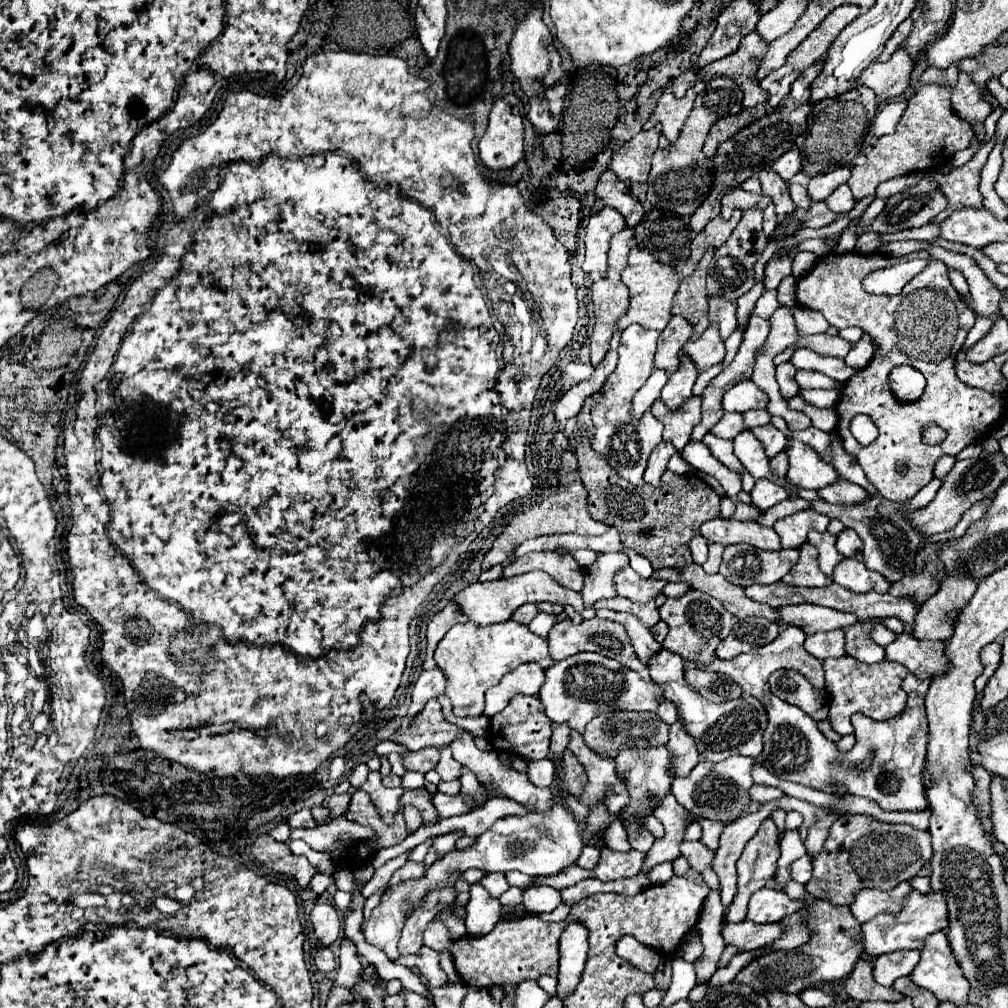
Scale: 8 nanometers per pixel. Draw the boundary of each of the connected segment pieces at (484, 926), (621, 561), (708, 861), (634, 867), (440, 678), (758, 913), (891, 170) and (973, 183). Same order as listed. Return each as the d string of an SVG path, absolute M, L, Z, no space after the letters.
M478 883L470 885L470 901L466 905L466 927L468 935L484 935L488 933L496 921L500 919L500 903L490 897L486 889Z
M602 553L598 555L596 563L586 569L586 585L582 589L582 597L586 603L586 609L582 612L584 619L591 619L595 616L592 606L598 599L610 599L616 597L616 587L614 587L614 575L622 569L628 567L630 559L626 553Z
M684 841L680 845L680 853L688 859L690 867L696 869L696 871L702 871L706 867L712 865L712 857L714 857L714 851L706 849L700 841Z
M606 849L600 863L590 871L590 877L596 877L600 881L616 881L624 877L634 877L642 871L642 865L646 861L646 853L638 853L630 849L628 853L616 853Z
M434 667L430 671L422 671L412 689L412 703L408 709L408 719L412 719L416 713L420 713L428 699L442 695L444 687L446 687L446 679L438 667Z
M764 887L764 889L758 889L750 897L746 919L752 921L752 923L758 923L758 925L778 923L786 915L796 913L798 907L800 905L796 901L792 901L784 891L778 891L778 889L772 889L772 887Z
M924 85L908 99L908 107L896 131L876 141L876 145L868 153L866 165L852 169L852 177L848 179L848 185L856 200L866 195L874 195L878 183L882 181L908 175L912 171L936 169L948 163L956 151L966 149L970 145L973 136L972 126L958 115L954 115L950 105L950 91L942 85Z
M995 135L984 143L978 153L962 167L954 169L952 173L948 175L940 175L940 173L934 173L936 175L936 181L942 189L942 193L946 195L948 199L948 207L950 209L962 209L962 207L980 207L982 205L982 195L978 191L978 183L980 183L980 171L986 163L986 157L988 153L992 151L994 147Z

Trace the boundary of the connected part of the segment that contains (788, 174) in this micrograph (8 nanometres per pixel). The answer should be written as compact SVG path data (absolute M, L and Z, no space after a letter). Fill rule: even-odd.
M792 147L790 151L786 151L780 159L774 161L772 169L784 179L784 181L790 181L796 173L802 171L802 155L798 151L798 147Z

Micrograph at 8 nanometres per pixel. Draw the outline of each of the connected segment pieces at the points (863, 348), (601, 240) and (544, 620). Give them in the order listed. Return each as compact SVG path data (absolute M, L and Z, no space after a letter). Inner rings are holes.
M862 335L862 339L852 345L852 349L850 349L850 353L846 355L844 361L852 369L862 369L862 367L868 365L868 361L872 359L872 355L874 355L872 339L870 339L870 335Z
M604 207L600 213L590 217L586 227L586 259L582 263L586 273L596 273L600 277L606 275L606 253L610 237L626 227L628 225L622 215L610 207Z
M538 613L538 615L532 619L532 623L530 623L528 627L530 627L530 631L532 631L532 633L536 633L536 635L540 635L540 637L546 637L546 635L548 635L548 631L552 629L552 625L556 623L556 617L558 617L558 615Z

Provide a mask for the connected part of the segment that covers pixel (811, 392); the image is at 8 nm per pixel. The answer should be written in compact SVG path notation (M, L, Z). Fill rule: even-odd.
M802 389L800 395L814 407L834 407L838 401L838 389Z

